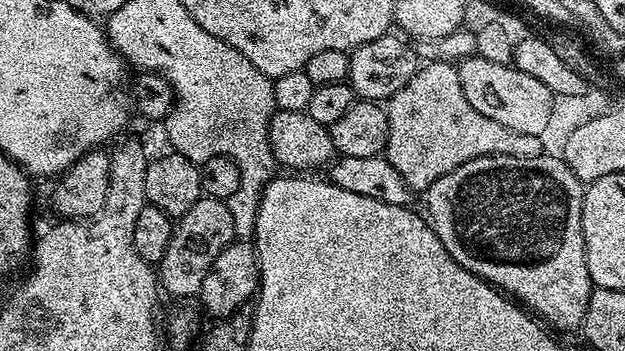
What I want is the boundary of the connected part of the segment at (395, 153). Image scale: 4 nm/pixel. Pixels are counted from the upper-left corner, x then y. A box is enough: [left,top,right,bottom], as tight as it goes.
[383,61,545,191]

